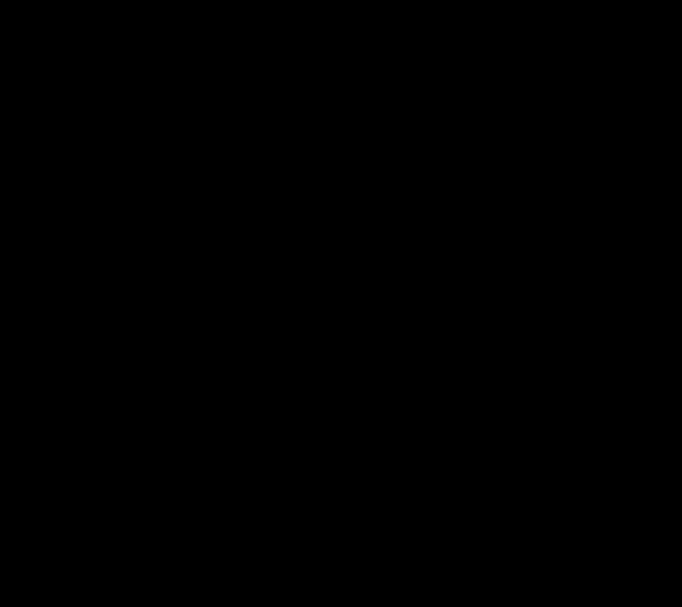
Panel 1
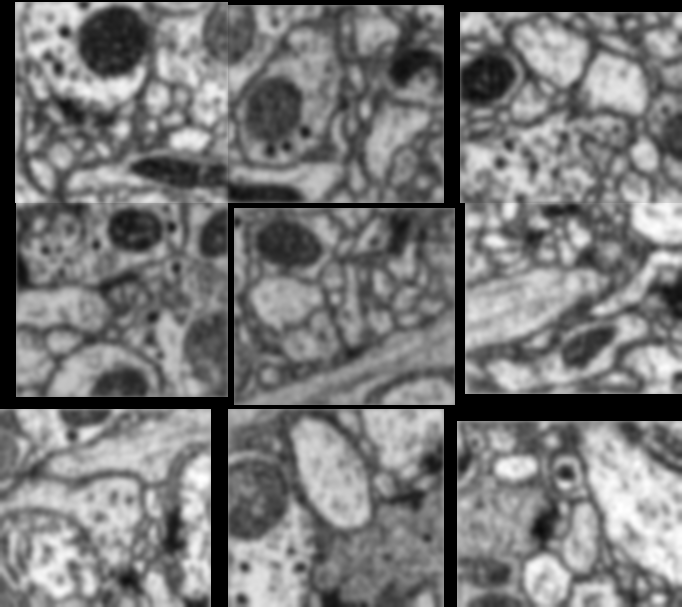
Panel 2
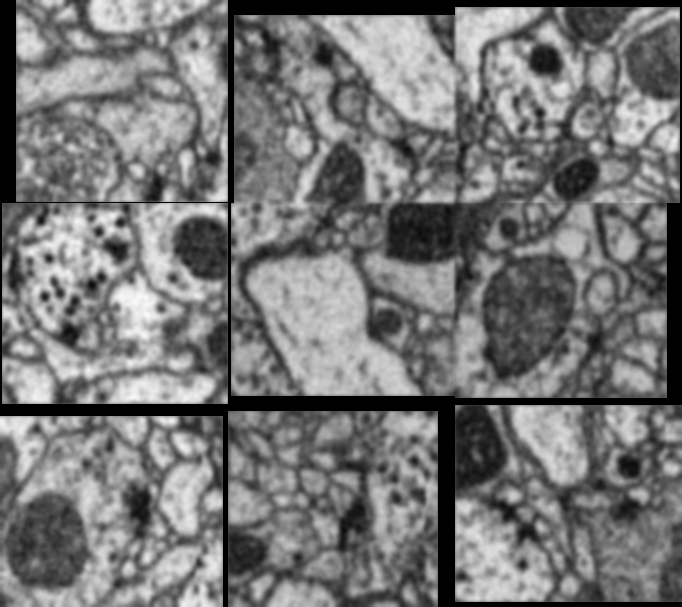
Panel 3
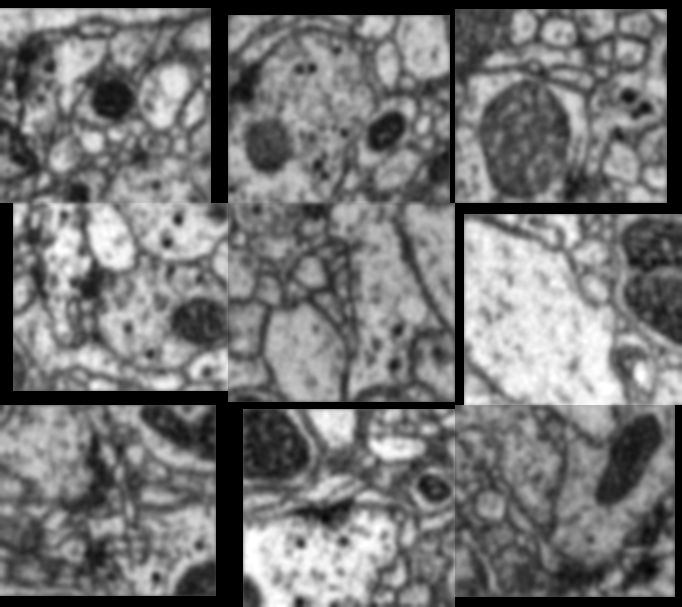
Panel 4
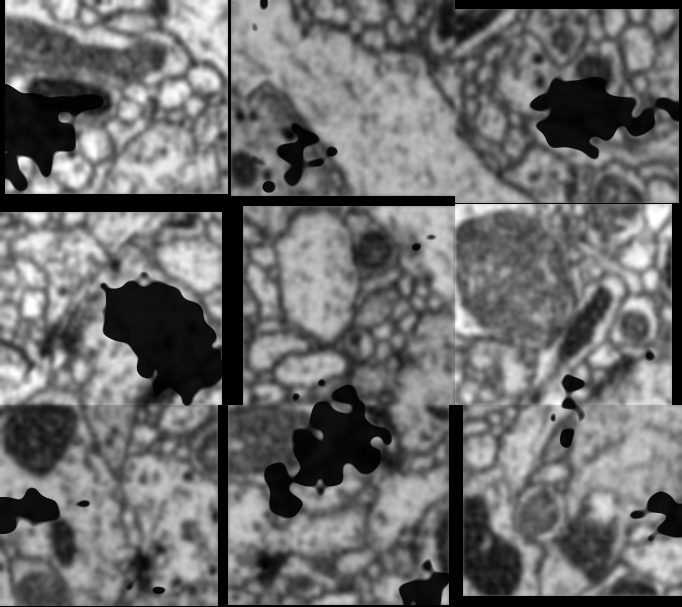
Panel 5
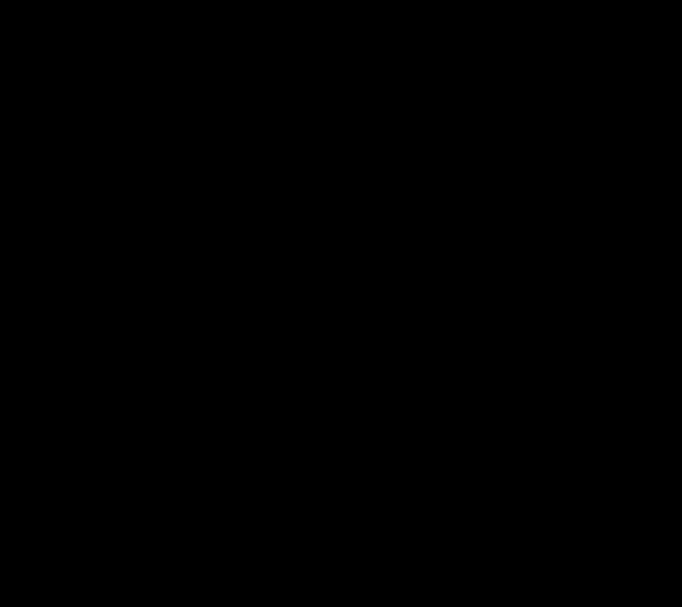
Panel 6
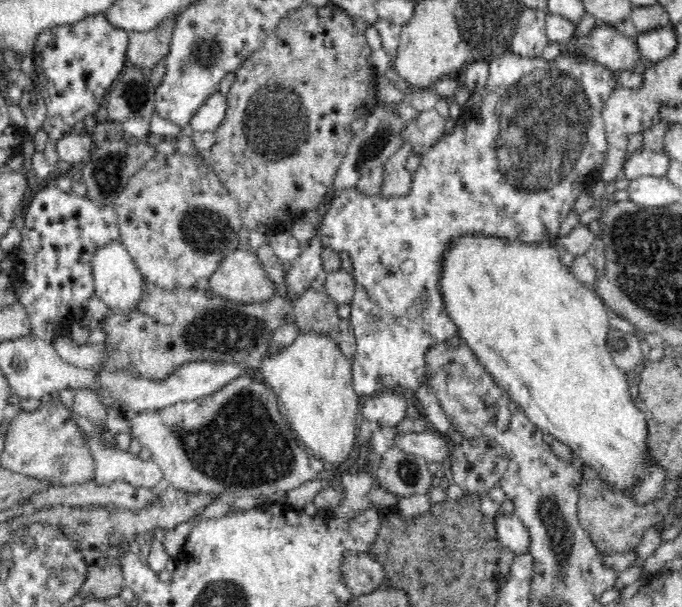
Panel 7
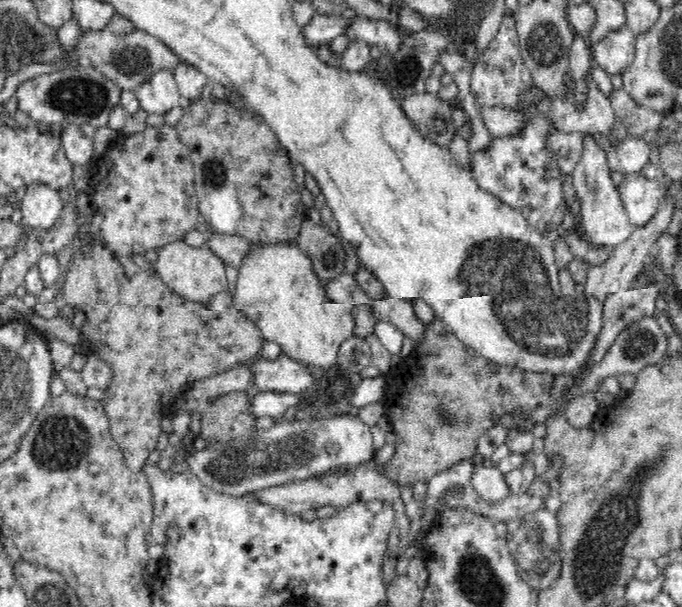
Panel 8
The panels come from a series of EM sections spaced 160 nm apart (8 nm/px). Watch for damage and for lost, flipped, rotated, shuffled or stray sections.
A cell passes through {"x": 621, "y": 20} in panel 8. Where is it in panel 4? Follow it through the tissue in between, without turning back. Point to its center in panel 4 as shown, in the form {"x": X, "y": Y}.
{"x": 598, "y": 20}

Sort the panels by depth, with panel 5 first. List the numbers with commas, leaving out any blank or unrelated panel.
5, 8, 4, 7, 3, 2

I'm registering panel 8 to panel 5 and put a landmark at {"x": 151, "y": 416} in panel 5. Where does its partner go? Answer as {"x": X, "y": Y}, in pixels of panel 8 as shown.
{"x": 168, "y": 429}

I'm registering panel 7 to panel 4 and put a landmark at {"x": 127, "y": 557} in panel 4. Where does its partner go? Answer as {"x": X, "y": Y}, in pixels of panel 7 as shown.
{"x": 139, "y": 568}

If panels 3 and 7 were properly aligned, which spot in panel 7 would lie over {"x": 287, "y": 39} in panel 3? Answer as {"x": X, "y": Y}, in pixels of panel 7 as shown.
{"x": 510, "y": 442}

